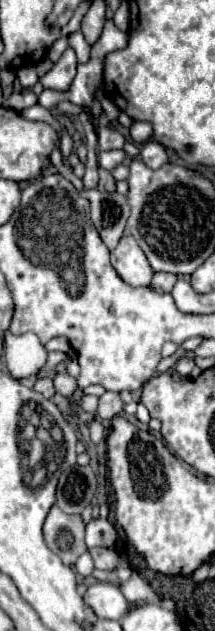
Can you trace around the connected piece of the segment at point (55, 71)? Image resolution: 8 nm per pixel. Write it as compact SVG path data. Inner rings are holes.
M68 48L54 64L54 68L40 78L40 82L44 88L66 90L72 84L74 76L76 76L76 54L72 48Z

